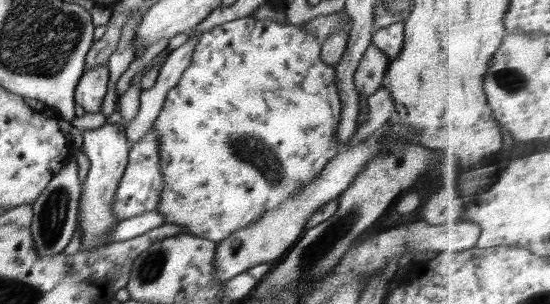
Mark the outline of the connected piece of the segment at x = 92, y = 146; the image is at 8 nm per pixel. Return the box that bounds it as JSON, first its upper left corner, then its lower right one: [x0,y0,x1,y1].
[77,121,131,251]

